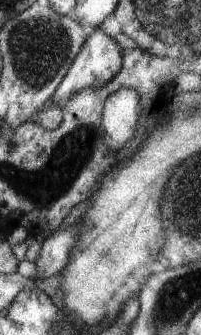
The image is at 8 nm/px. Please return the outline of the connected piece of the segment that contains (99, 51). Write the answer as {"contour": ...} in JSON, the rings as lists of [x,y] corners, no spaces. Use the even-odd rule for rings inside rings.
{"contour":[[[98,28],[90,35],[81,47],[79,54],[74,58],[67,74],[63,77],[60,85],[57,87],[55,95],[52,97],[51,104],[57,105],[61,110],[80,90],[86,88],[101,88],[105,86],[122,67],[123,50],[116,40],[103,34]]]}

